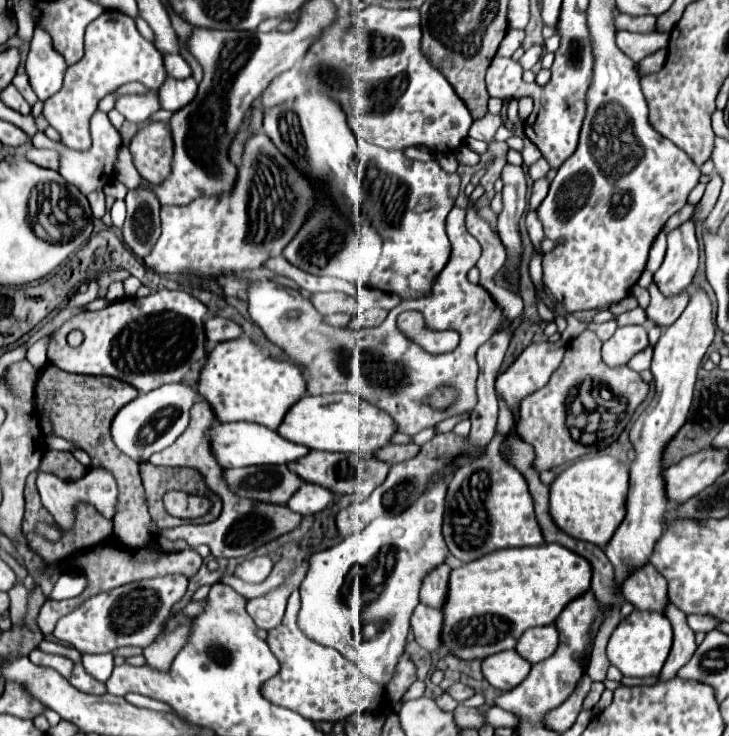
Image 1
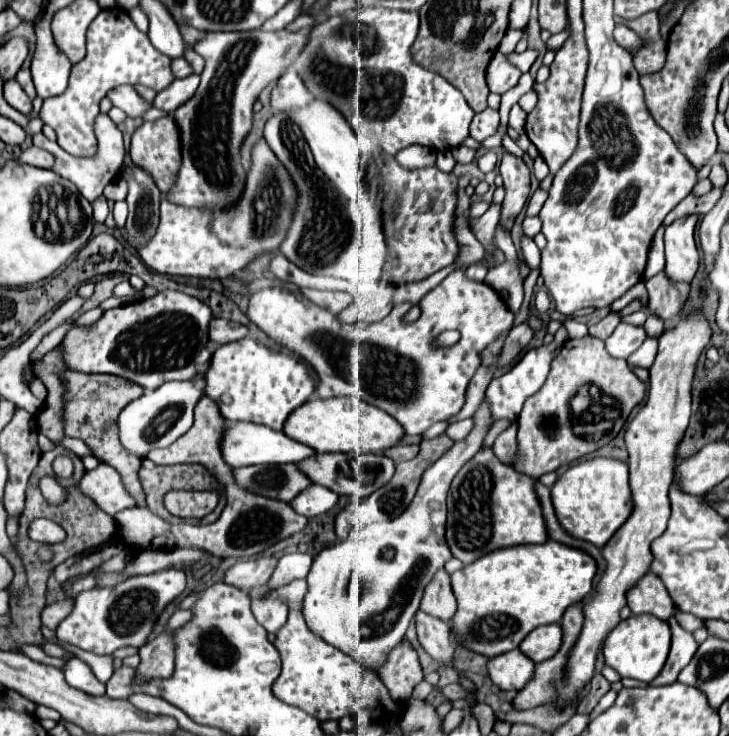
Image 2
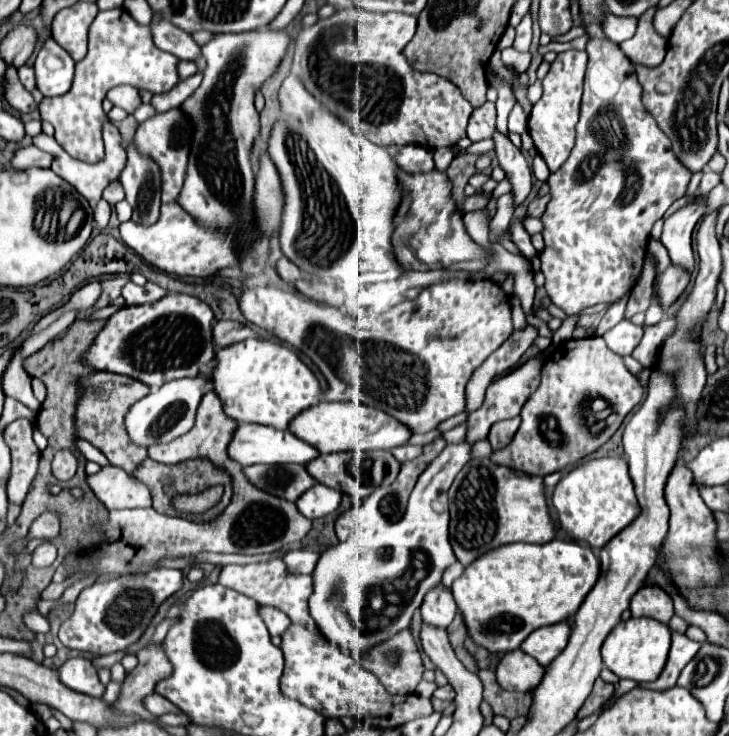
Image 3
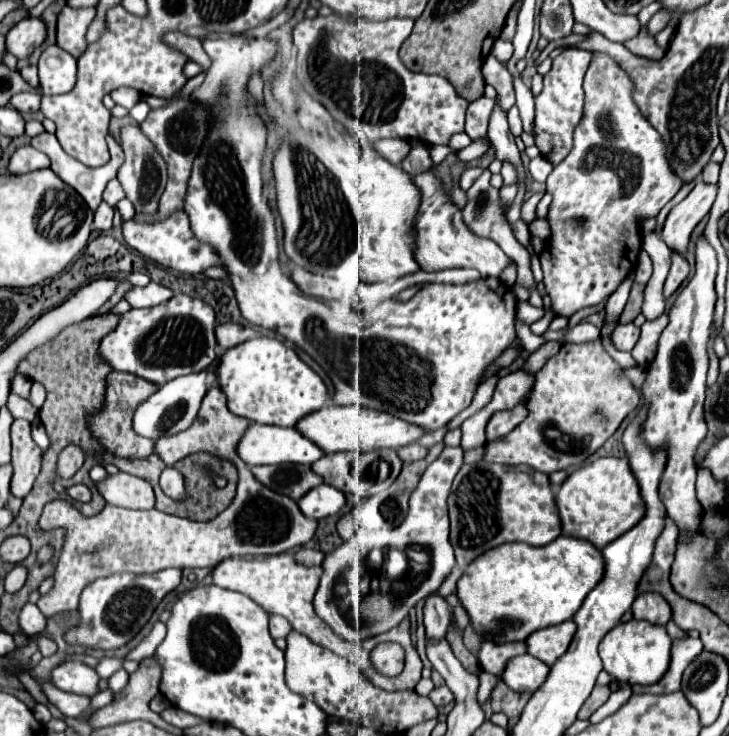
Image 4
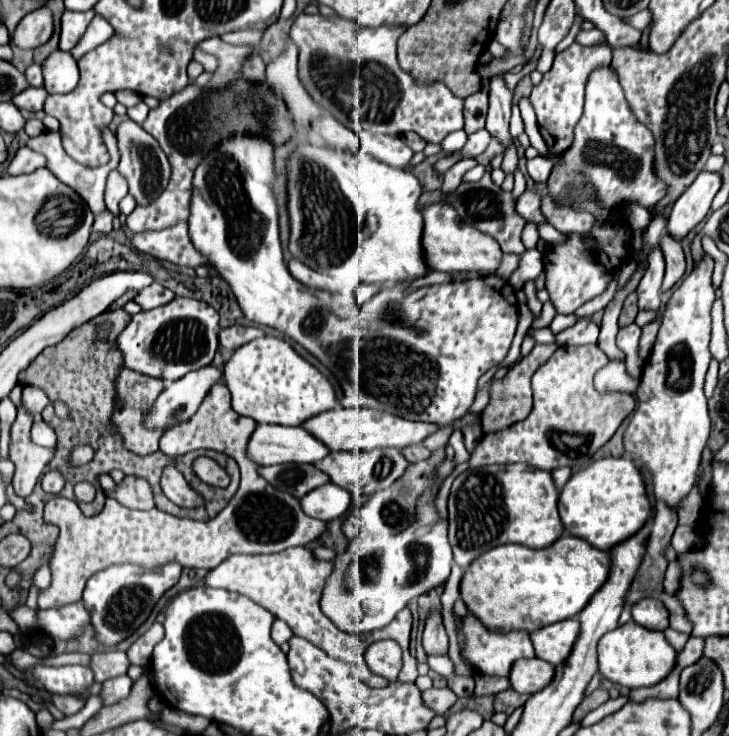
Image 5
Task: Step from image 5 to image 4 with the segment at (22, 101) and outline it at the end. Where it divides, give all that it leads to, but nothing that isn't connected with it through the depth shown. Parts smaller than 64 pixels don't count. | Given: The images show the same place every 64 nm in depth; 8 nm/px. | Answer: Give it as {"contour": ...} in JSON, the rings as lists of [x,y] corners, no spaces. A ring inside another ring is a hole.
{"contour":[[[18,92],[10,98],[12,108],[16,108],[18,112],[36,112],[40,110],[40,94],[32,94],[32,92]]]}

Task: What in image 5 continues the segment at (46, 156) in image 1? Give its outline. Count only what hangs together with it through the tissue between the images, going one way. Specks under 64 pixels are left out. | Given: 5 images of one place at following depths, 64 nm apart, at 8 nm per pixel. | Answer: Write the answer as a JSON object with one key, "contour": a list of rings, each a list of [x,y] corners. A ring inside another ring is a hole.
{"contour":[[[22,146],[16,156],[12,158],[10,166],[8,166],[8,174],[28,174],[38,170],[40,166],[46,166],[46,158],[34,150],[30,150],[28,146]]]}

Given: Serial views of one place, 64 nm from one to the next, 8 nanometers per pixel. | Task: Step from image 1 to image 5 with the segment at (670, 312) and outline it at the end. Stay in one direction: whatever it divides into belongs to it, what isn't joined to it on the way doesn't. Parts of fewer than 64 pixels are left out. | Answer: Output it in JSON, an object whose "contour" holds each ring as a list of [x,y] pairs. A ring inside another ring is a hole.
{"contour":[[[662,234],[660,246],[664,250],[664,258],[666,258],[666,276],[664,276],[664,284],[662,290],[668,292],[686,272],[686,260],[684,260],[684,252],[680,242],[676,242],[672,236]]]}

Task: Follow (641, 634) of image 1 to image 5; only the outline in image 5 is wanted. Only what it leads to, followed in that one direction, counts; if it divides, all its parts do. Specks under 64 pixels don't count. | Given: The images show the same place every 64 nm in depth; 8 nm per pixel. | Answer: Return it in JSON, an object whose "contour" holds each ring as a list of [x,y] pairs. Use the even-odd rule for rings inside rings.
{"contour":[[[634,620],[618,626],[616,630],[602,636],[598,642],[598,660],[600,660],[600,674],[606,680],[622,684],[626,688],[638,686],[654,686],[656,682],[664,680],[676,664],[676,650],[668,644],[664,632],[648,630]]]}

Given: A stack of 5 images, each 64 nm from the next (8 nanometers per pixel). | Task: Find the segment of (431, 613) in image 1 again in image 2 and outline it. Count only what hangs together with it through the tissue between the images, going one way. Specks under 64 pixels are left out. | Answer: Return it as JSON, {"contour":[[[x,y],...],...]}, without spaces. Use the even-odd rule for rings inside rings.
{"contour":[[[418,610],[416,612],[416,634],[418,634],[420,646],[440,664],[448,664],[452,660],[454,644],[450,642],[448,622],[442,622],[440,618],[434,618]]]}

